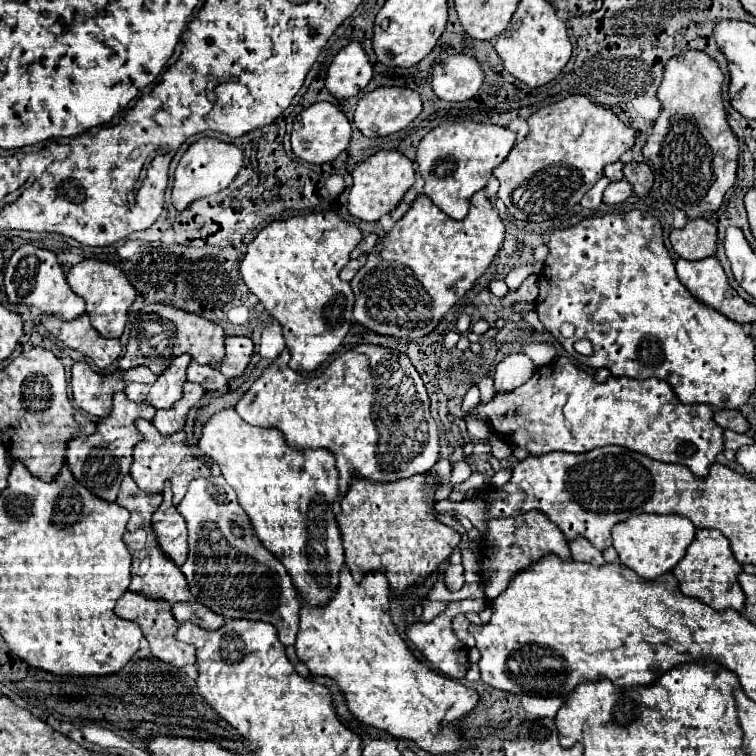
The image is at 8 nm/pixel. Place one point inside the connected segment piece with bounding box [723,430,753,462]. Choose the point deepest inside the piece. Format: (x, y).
(733, 442)

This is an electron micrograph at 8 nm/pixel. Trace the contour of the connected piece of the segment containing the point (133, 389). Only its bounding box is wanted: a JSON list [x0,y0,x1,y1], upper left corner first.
[125,354,191,408]

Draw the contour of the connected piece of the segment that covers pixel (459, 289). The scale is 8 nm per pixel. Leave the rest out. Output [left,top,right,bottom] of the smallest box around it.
[349,190,505,338]

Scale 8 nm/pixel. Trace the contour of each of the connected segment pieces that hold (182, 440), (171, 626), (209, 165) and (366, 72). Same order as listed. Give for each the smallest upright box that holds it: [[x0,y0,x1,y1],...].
[[131,420,211,506],[115,590,195,666],[173,138,245,212],[325,42,373,98]]

